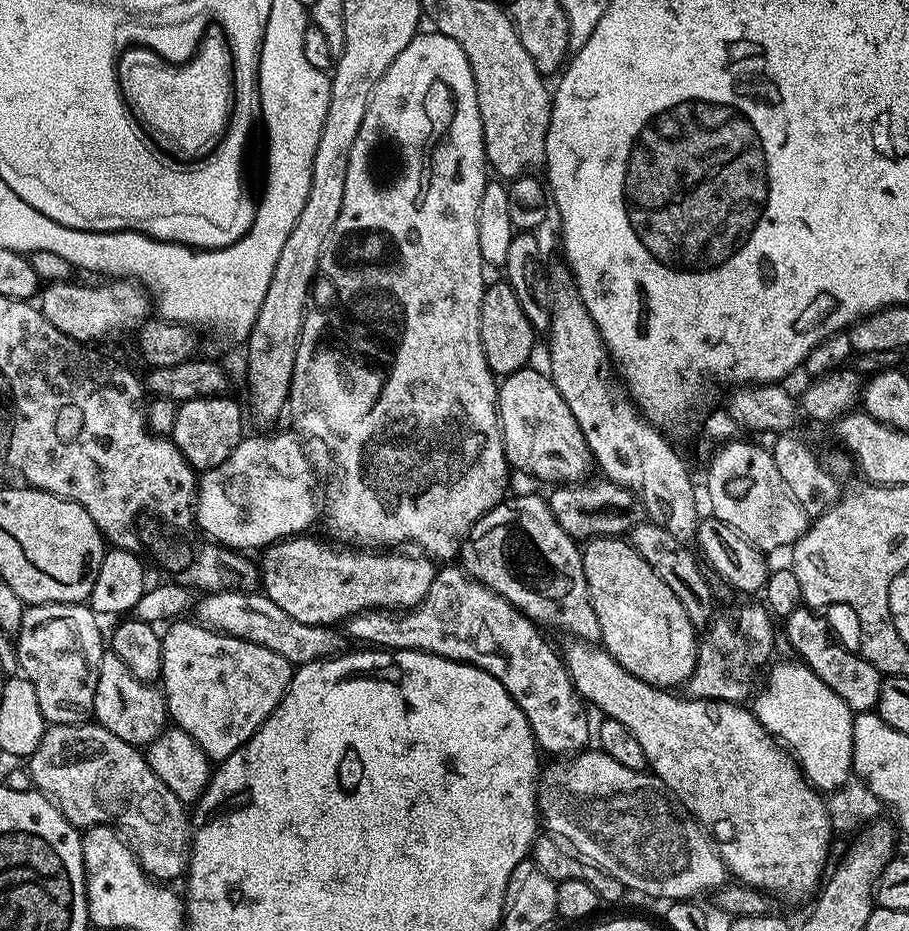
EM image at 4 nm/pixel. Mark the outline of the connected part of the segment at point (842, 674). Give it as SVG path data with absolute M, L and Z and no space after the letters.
M807 606L794 609L783 621L783 635L788 639L788 647L792 652L796 651L799 659L846 702L846 706L854 714L871 712L878 702L878 690L882 673L863 656L855 651L847 652L838 641L832 637L832 628L828 620L819 611Z

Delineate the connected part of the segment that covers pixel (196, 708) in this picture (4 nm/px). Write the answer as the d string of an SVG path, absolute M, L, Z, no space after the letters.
M180 618L167 625L168 633L162 636L162 670L160 680L164 702L168 705L171 723L186 730L198 746L208 755L209 760L219 762L230 758L252 735L260 729L262 722L280 704L292 680L293 665L282 654L266 650L254 642L228 636L224 632L211 632L188 618Z

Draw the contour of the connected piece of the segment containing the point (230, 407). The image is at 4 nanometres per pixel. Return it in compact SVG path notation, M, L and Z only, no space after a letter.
M221 394L185 400L180 404L178 418L174 422L174 430L170 439L178 446L178 450L186 458L186 462L190 462L192 467L197 470L217 468L222 462L226 462L226 458L230 458L230 454L234 454L234 450L246 435L246 429L244 429L244 420L246 424L245 413L244 416L240 413L239 406L230 397L231 395Z

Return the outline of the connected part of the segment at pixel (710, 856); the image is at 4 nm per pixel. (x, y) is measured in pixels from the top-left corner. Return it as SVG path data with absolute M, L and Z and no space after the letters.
M585 750L571 758L560 758L557 759L555 762L552 762L552 765L545 767L543 769L542 775L539 777L538 780L538 816L539 819L542 821L543 827L544 824L549 833L551 835L559 838L575 855L585 859L588 861L589 864L593 864L594 866L598 866L601 868L603 872L606 874L610 874L614 878L618 878L618 882L622 882L625 886L625 889L631 890L632 888L636 892L641 892L644 896L657 896L658 899L664 900L663 902L688 902L691 901L693 898L700 898L696 896L700 896L703 894L703 892L708 892L708 894L715 893L717 888L723 888L726 881L729 879L730 873L727 868L724 866L724 859L721 858L720 853L717 852L715 843L710 839L707 832L704 831L703 828L700 827L699 824L696 823L695 820L691 818L683 818L684 820L679 820L678 817L675 816L674 813L672 813L672 808L670 805L668 805L669 797L666 795L666 789L664 787L664 784L656 779L655 776L649 774L647 771L639 772L638 770L630 770L626 766L622 766L622 762L614 762L614 758L610 758L610 754L606 754L605 752L599 751L599 750Z

